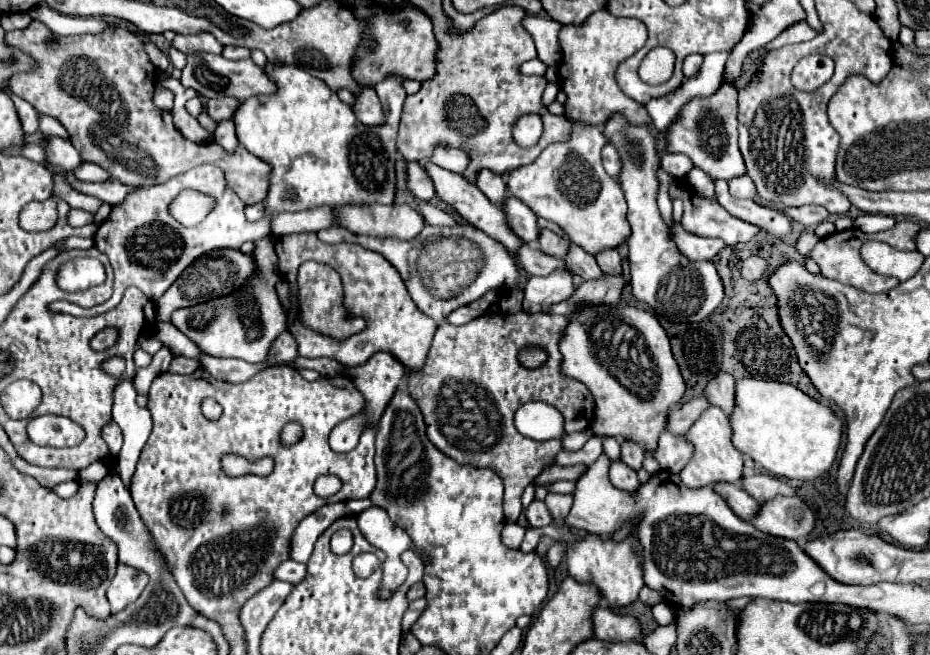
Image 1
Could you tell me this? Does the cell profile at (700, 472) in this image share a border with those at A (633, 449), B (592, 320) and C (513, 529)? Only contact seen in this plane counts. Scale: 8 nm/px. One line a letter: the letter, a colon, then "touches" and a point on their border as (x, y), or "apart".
A: apart
B: apart
C: apart

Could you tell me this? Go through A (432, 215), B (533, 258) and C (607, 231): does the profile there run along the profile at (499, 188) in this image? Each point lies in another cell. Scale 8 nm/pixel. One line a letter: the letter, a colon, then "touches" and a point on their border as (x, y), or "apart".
A: apart
B: apart
C: touches (505, 185)

